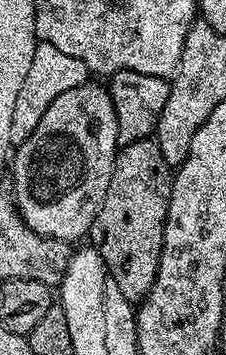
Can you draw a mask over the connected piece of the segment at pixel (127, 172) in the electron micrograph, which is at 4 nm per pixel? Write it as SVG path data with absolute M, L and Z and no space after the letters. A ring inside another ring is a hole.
M157 139L137 140L119 147L114 173L88 240L104 258L104 266L108 266L116 286L120 286L120 294L132 302L141 302L152 290L152 282L156 282L171 187L172 165L164 162Z

